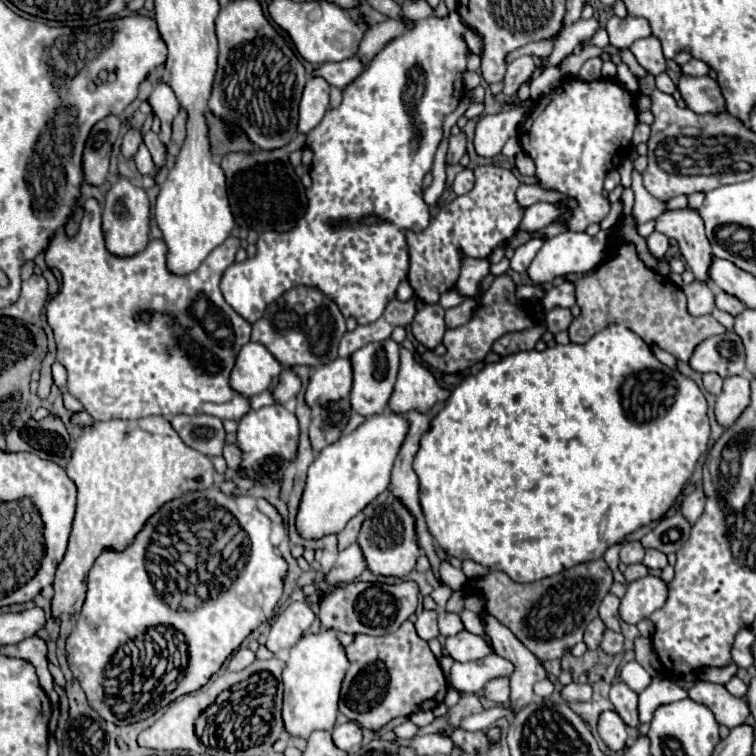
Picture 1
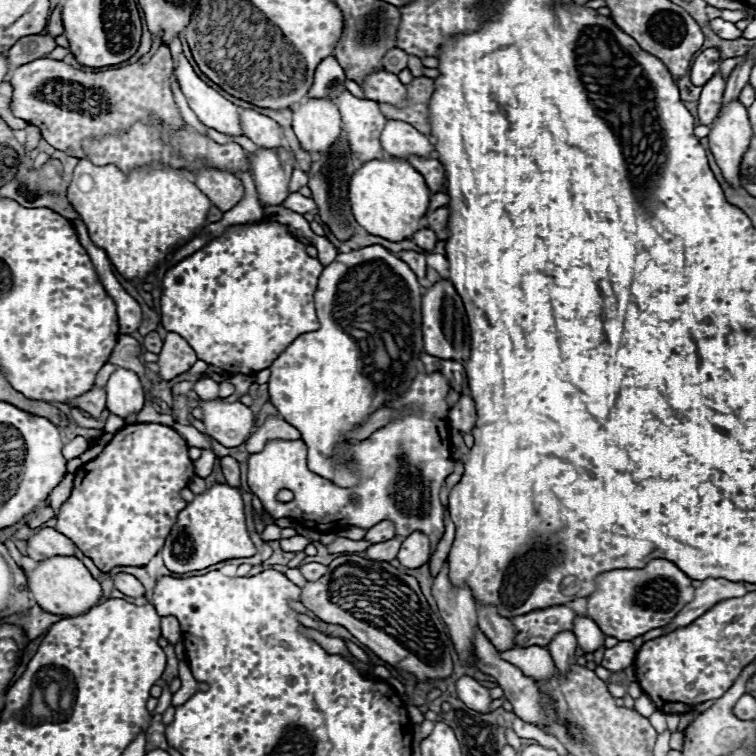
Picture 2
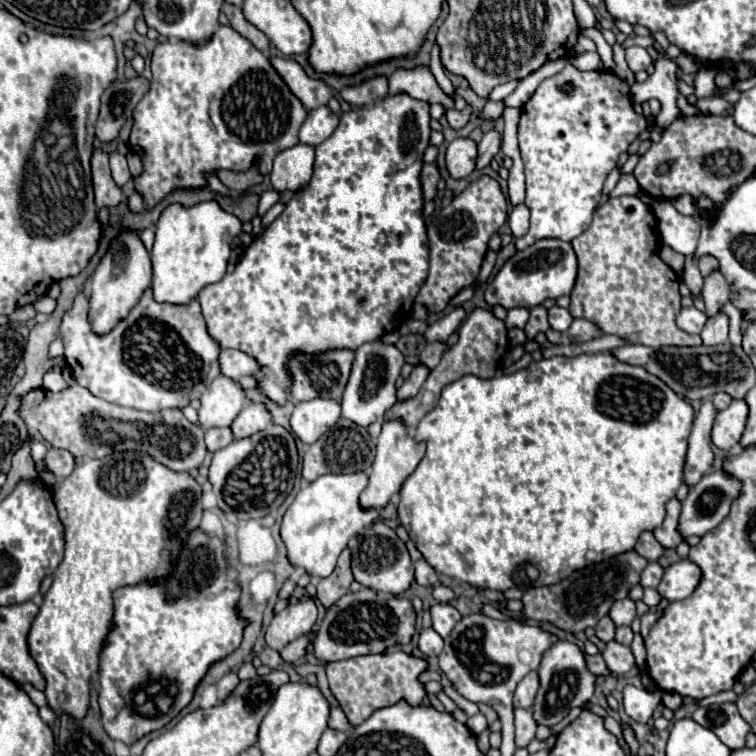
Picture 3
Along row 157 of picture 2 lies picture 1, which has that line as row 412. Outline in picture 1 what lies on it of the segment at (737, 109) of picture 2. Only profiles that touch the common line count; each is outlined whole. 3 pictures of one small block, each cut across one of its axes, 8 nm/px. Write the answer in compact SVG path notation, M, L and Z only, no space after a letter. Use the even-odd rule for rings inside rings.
M730 376L724 380L724 390L716 398L714 416L722 428L730 428L744 408L750 404L750 378L748 376Z

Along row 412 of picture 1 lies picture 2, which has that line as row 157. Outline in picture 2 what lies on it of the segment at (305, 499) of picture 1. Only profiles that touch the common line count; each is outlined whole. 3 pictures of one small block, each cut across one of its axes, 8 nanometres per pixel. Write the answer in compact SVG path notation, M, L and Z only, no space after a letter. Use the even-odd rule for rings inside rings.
M374 158L364 162L350 178L348 200L356 222L374 236L386 238L390 242L400 242L412 236L426 214L430 202L430 190L408 160L402 158Z

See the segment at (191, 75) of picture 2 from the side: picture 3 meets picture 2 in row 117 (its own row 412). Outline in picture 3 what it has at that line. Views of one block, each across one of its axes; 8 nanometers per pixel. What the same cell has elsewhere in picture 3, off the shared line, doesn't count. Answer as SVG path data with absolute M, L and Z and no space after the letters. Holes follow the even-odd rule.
M218 376L200 398L198 424L204 430L226 428L248 404L244 390L226 376Z

